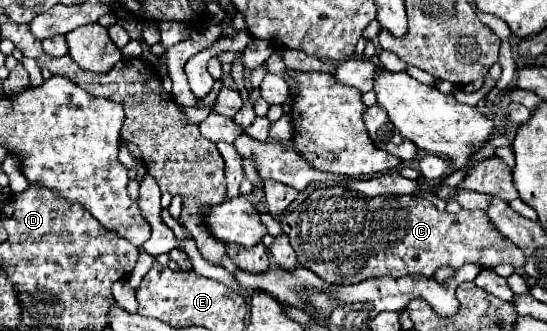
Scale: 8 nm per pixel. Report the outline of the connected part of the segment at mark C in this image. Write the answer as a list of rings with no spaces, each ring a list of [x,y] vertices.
[[[322,186],[316,188],[304,202],[282,218],[284,234],[290,238],[290,246],[298,256],[298,264],[320,276],[328,284],[356,284],[358,280],[378,276],[434,276],[438,268],[450,266],[454,270],[464,264],[476,264],[486,270],[494,270],[500,264],[514,268],[524,266],[522,250],[492,224],[484,210],[460,210],[456,214],[440,212],[430,200],[414,194],[382,194],[376,198],[362,196],[344,186]]]

